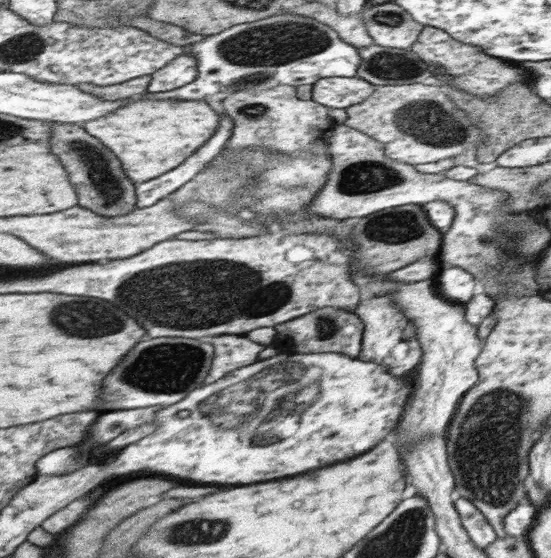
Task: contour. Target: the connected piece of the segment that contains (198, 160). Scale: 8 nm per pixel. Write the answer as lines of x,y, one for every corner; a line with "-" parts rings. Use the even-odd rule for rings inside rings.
209,101
210,105
218,111
223,118
220,131
203,148
200,148
194,156
190,157
186,163
180,165
170,173
165,173
162,177
156,177
152,181
144,181
137,184
136,195
138,195
138,208
145,209
153,207
167,199
187,183
190,183
199,173
208,169
212,163
227,148
230,138
234,136
236,123
234,119
226,113
224,101

